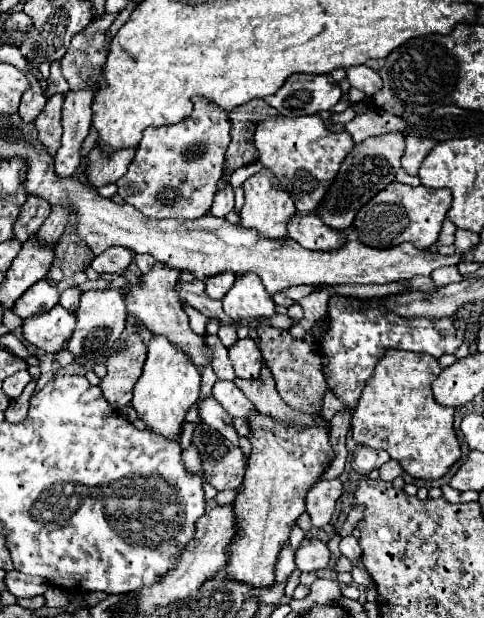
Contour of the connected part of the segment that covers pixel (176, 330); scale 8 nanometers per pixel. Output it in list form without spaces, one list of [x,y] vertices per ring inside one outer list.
[[[155,263],[153,271],[145,275],[145,285],[141,285],[141,289],[129,289],[123,295],[123,301],[129,315],[135,315],[153,335],[167,337],[169,343],[173,343],[173,347],[189,355],[189,359],[197,369],[203,369],[209,365],[209,355],[205,351],[207,345],[199,335],[191,331],[187,313],[183,311],[181,301],[177,301],[177,293],[173,293],[173,285],[177,283],[177,279],[179,279],[179,273],[173,273],[173,269],[165,269],[165,265]]]

